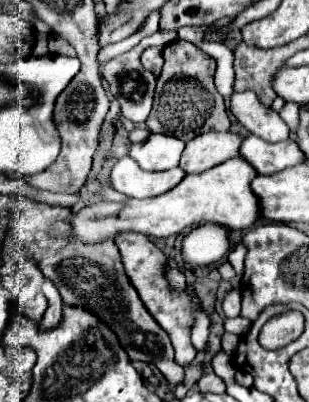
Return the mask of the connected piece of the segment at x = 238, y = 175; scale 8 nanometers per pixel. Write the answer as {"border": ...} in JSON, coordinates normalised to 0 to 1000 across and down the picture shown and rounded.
{"border":[[[741,393],[657,433],[605,433],[566,468],[502,493],[275,512],[256,527],[230,527],[217,557],[230,562],[230,587],[262,597],[262,607],[327,607],[398,577],[443,577],[482,592],[547,592],[625,557],[709,557],[741,572],[793,572],[838,542],[832,498],[806,468],[825,433],[825,418],[786,393]]]}

